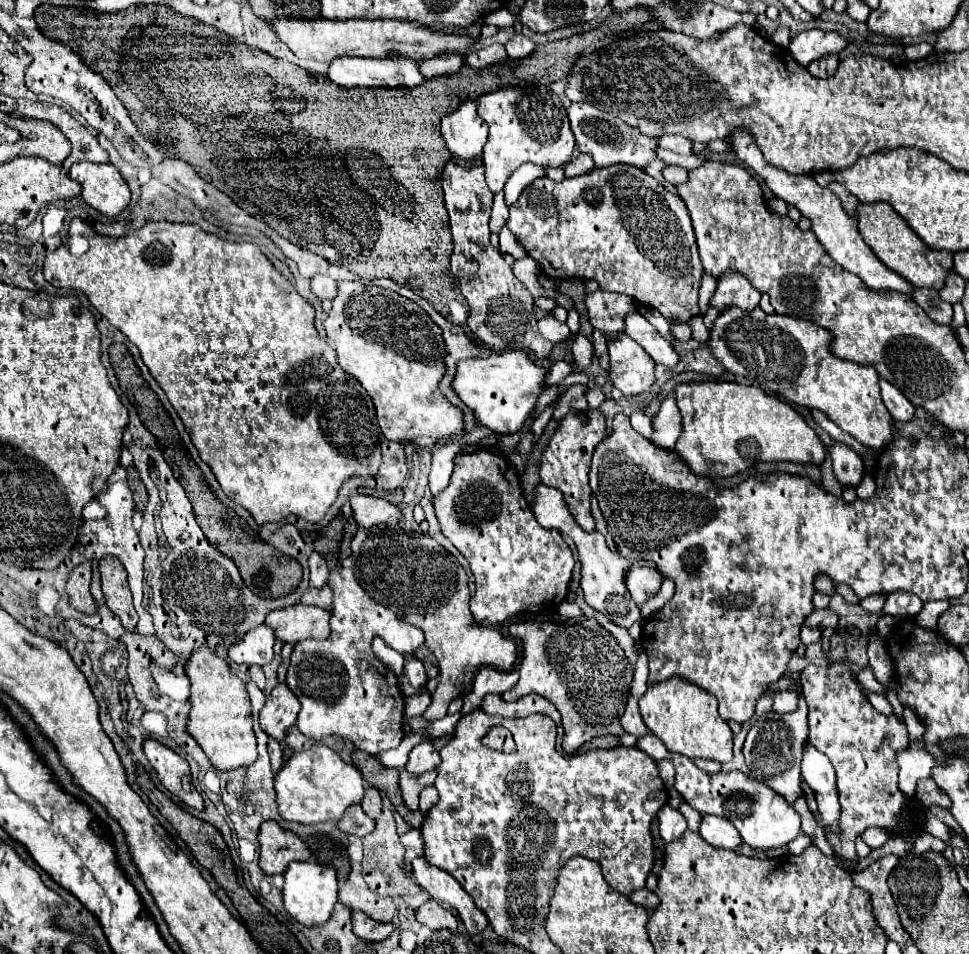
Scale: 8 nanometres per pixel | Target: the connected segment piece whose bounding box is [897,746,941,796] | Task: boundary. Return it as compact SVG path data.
M907 748L897 754L899 764L899 788L903 794L915 794L917 782L923 778L931 778L931 770L941 762L927 752L925 748Z

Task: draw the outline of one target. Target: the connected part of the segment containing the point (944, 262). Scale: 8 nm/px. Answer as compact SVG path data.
M859 204L857 222L861 236L873 248L877 258L893 272L903 276L911 286L933 290L941 290L945 286L945 278L953 270L953 254L947 250L929 248L889 204Z

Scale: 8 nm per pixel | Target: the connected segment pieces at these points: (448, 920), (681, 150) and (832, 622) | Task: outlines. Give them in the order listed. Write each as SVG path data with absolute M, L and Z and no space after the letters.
M427 900L423 906L417 908L417 920L433 930L439 928L447 928L451 932L457 930L457 918L449 910L443 910L435 900Z
M661 136L659 140L657 140L657 144L661 146L661 148L667 148L667 150L673 150L673 152L677 152L677 154L693 154L693 146L691 146L691 140L685 140L683 136Z
M813 610L805 620L805 624L811 628L829 628L829 626L835 628L837 622L839 622L839 614L833 610Z

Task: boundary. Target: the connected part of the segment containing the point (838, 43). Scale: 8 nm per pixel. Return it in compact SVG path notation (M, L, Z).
M807 30L807 32L797 34L787 48L801 66L807 66L809 62L823 58L827 54L839 54L847 44L849 42L841 38L837 32Z

